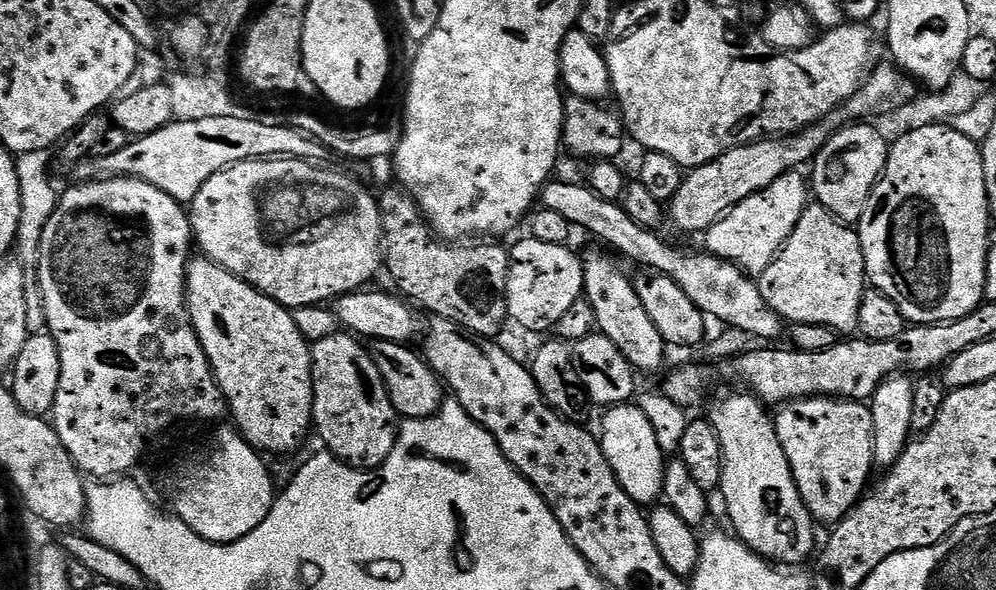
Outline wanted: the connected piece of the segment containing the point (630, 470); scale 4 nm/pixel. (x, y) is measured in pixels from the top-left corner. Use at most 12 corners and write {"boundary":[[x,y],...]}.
{"boundary":[[635,403],[609,407],[598,439],[641,506],[664,494],[666,455]]}

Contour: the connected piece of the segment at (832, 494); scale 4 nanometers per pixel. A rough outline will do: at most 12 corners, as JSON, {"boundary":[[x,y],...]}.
{"boundary":[[826,396],[774,423],[800,497],[835,526],[869,487],[872,409]]}

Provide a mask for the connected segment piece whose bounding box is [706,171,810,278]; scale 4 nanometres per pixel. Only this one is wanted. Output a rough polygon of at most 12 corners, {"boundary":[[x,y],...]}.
{"boundary":[[788,172],[706,233],[707,251],[758,278],[810,203]]}

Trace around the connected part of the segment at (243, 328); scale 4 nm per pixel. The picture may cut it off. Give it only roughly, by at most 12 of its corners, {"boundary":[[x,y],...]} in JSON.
{"boundary":[[207,258],[188,316],[247,444],[313,431],[289,309]]}

